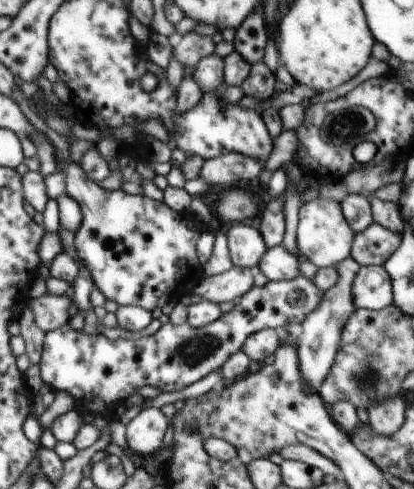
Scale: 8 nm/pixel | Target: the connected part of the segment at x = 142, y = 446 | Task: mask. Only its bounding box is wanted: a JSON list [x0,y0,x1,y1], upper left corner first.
[127,407,170,456]

